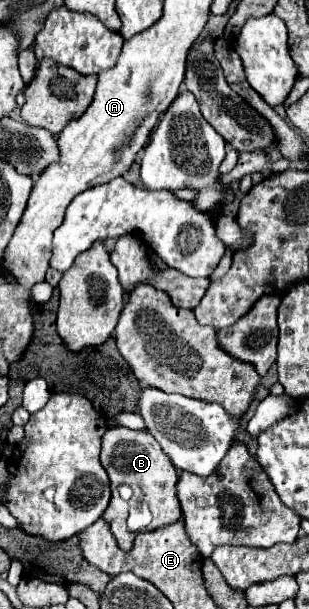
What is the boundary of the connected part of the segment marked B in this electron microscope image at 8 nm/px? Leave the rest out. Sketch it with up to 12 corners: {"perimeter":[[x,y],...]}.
{"perimeter":[[111,426],[103,518],[123,550],[179,520],[177,470],[147,430]]}

